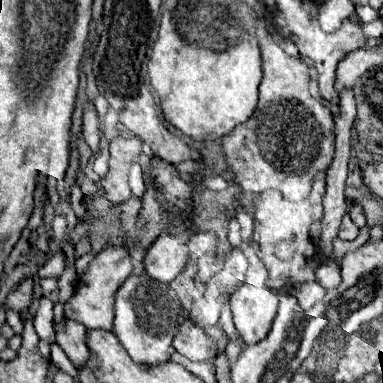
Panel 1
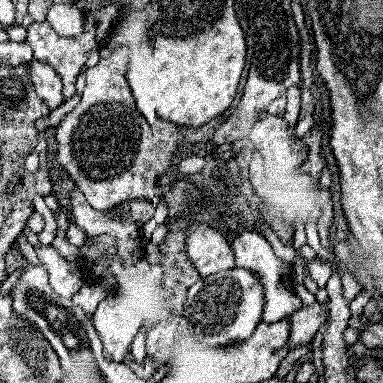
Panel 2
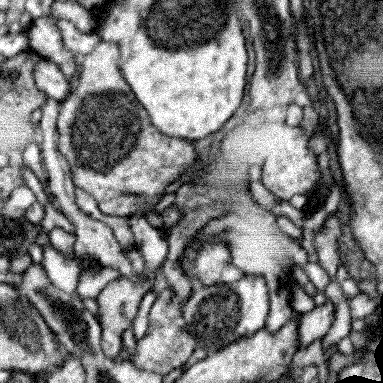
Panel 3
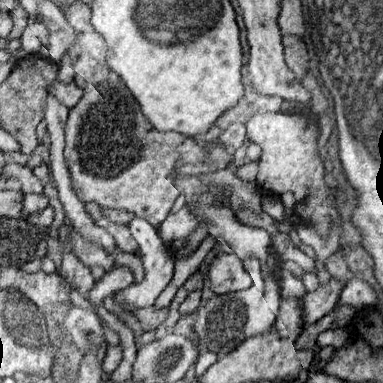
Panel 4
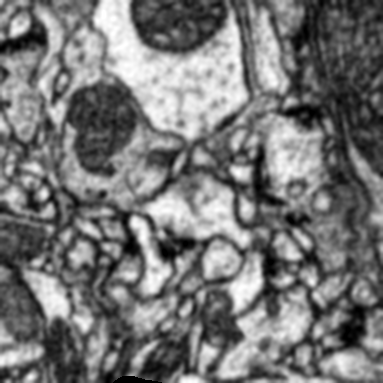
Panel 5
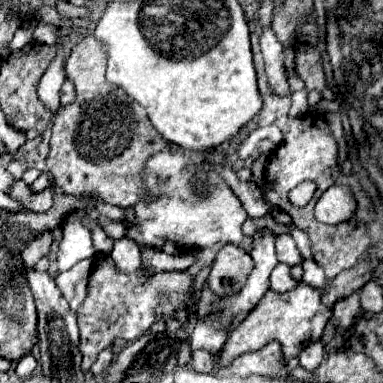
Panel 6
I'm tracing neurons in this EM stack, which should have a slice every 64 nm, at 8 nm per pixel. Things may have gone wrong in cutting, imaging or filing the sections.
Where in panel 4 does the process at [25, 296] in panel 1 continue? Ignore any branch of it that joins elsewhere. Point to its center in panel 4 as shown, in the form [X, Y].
[337, 268]

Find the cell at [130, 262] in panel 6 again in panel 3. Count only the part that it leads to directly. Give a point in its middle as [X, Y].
[91, 282]

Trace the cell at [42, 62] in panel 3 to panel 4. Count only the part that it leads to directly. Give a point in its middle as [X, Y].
[69, 94]

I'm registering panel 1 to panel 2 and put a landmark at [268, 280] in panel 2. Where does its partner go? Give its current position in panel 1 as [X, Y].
[101, 285]

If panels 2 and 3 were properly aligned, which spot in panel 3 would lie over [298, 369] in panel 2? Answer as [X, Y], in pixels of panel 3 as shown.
[299, 380]

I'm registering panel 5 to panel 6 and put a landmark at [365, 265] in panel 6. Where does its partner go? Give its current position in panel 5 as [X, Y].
[359, 259]

